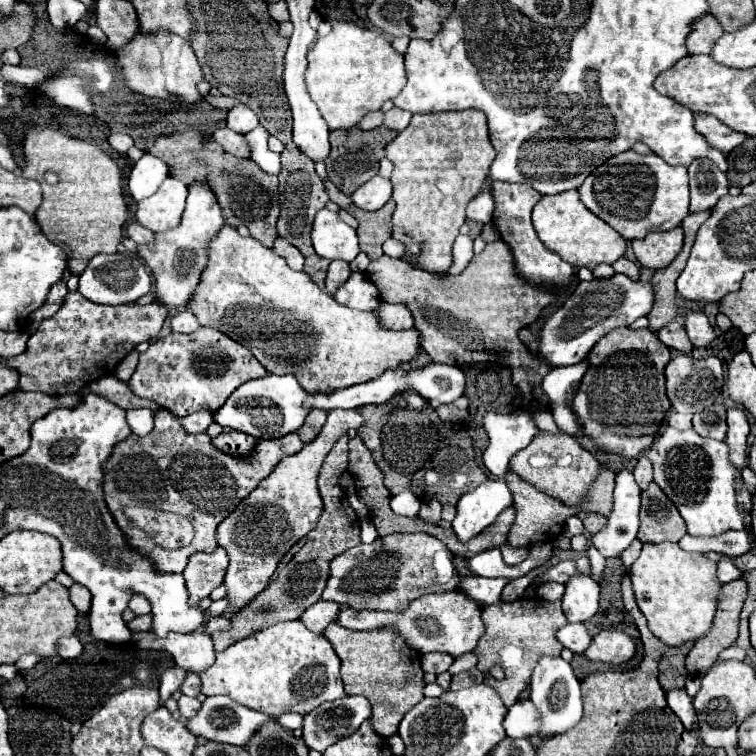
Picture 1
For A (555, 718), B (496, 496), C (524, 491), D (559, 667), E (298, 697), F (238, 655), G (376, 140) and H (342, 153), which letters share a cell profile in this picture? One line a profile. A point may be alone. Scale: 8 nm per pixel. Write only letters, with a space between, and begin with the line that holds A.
A D
B
C
E F
G H

